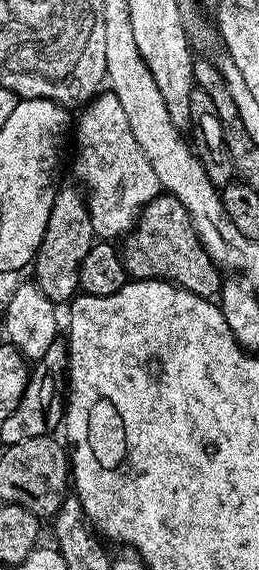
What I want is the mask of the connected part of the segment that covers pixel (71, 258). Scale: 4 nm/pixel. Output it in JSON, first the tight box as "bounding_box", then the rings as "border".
{"bounding_box":[31,186,95,305],"border":[[[76,186],[73,187],[65,187],[62,191],[60,188],[54,194],[51,217],[47,221],[43,241],[37,250],[37,258],[31,264],[31,272],[33,271],[34,275],[32,278],[37,288],[54,305],[62,305],[61,303],[65,302],[68,304],[78,294],[79,269],[83,265],[83,257],[87,257],[95,242],[86,196]]]}

